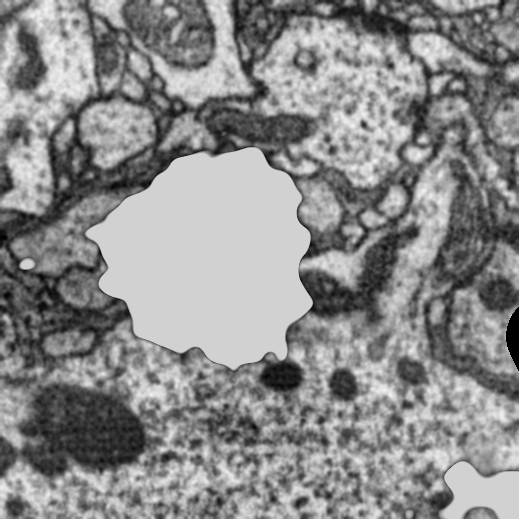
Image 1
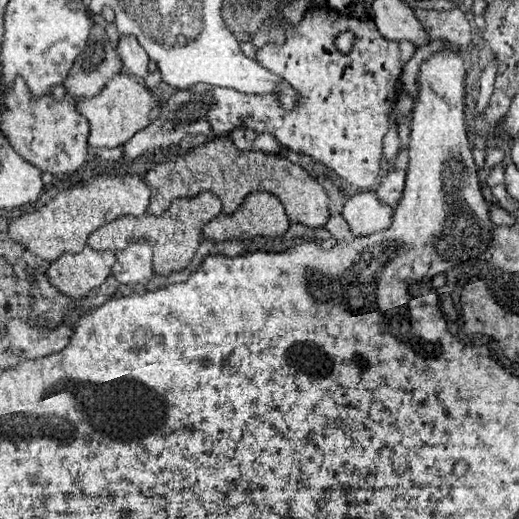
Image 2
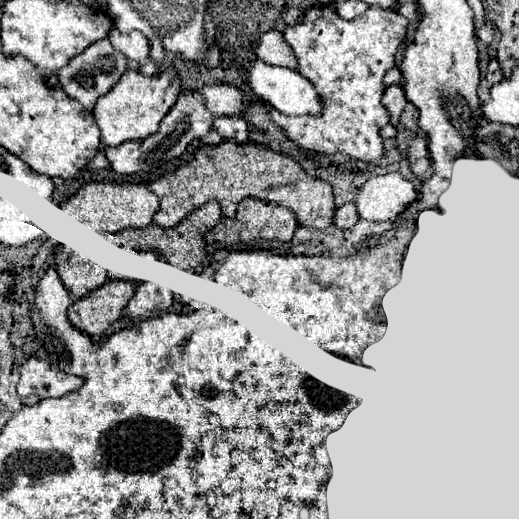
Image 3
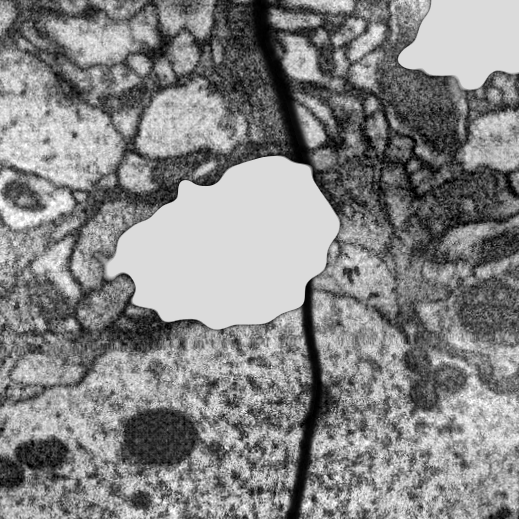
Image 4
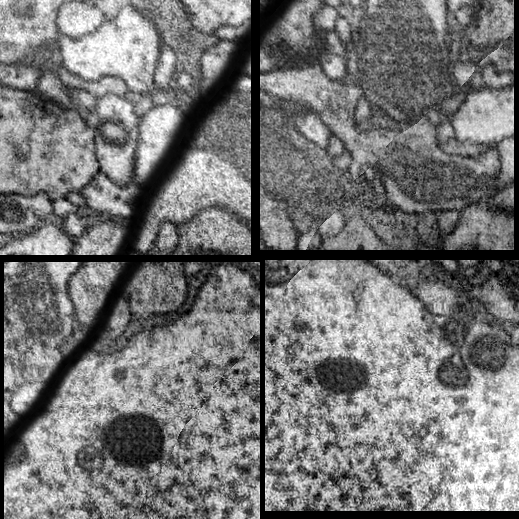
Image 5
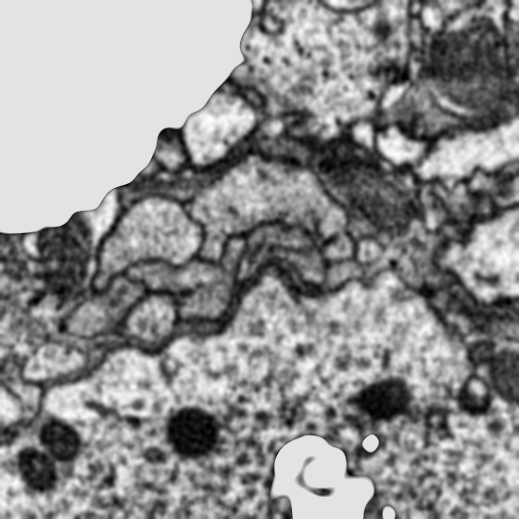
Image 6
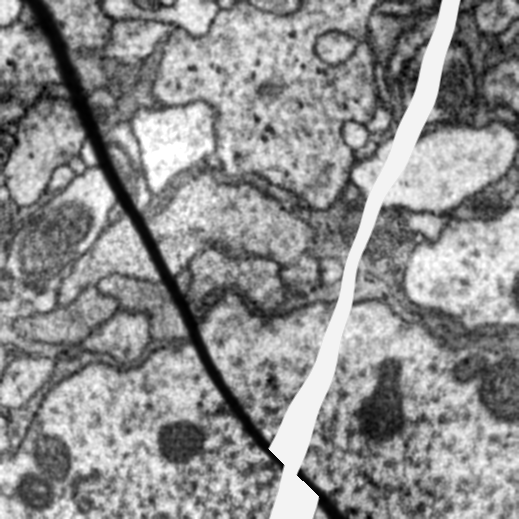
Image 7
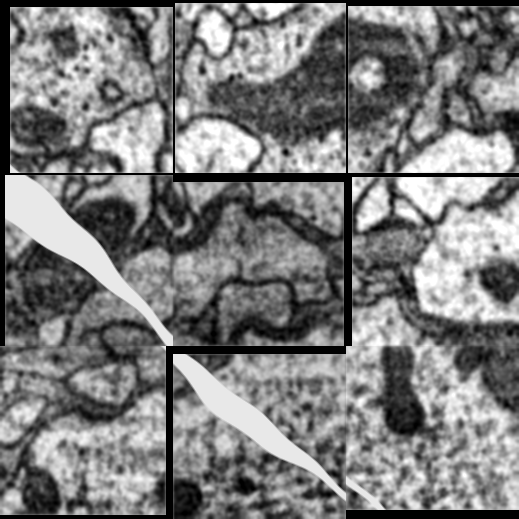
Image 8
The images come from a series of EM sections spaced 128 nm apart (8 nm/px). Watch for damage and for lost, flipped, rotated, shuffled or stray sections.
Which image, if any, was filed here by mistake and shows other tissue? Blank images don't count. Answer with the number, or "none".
none

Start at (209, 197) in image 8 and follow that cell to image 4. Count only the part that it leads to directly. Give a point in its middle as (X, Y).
(193, 118)

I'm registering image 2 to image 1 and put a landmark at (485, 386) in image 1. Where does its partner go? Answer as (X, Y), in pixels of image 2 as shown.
(497, 368)

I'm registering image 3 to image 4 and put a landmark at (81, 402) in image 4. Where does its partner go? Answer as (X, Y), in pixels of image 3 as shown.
(78, 414)

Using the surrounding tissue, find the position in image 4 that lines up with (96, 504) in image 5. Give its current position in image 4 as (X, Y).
(133, 503)

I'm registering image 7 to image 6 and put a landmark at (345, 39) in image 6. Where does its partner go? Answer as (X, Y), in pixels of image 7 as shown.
(297, 52)

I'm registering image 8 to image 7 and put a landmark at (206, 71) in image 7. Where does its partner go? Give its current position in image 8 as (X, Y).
(227, 88)

